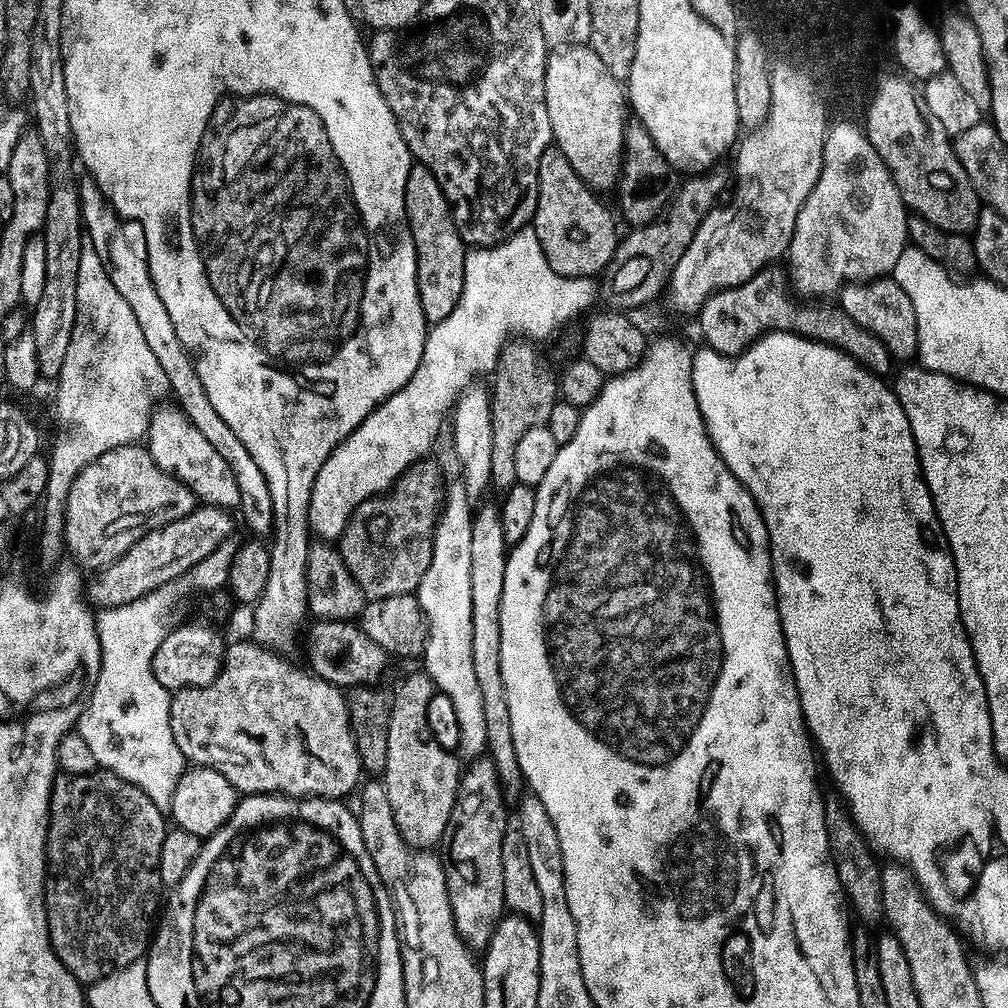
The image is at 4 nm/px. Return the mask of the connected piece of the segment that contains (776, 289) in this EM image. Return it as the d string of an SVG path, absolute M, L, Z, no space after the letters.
M769 266L758 274L754 274L746 282L742 282L733 288L724 288L716 292L713 296L708 296L706 302L700 307L698 321L700 320L700 332L704 335L704 344L713 348L718 354L723 356L738 356L747 348L752 346L754 340L759 340L761 335L766 332L799 332L801 336L807 336L809 340L820 340L828 344L831 348L842 350L850 358L854 358L863 368L870 372L875 372L877 376L887 377L887 372L893 371L894 358L886 350L884 343L866 326L858 326L850 314L846 314L839 306L832 302L804 302L808 304L795 304L788 300L790 293L790 276L783 267Z

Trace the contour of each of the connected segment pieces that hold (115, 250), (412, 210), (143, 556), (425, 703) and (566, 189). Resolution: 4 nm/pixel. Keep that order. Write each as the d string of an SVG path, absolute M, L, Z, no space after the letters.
M84 174L79 177L80 189L80 218L83 231L90 239L90 246L102 258L104 269L108 271L110 282L114 282L118 294L126 298L130 310L134 310L134 318L138 318L138 326L142 326L142 335L150 346L154 358L162 365L162 371L168 379L168 386L175 403L191 424L198 430L202 430L202 438L222 454L226 466L234 470L234 478L238 482L238 494L240 495L239 515L244 515L244 524L249 528L251 535L256 538L264 538L272 530L272 503L270 502L270 490L262 470L258 470L258 462L250 458L250 450L238 442L238 434L222 422L218 410L210 402L206 394L206 386L202 386L202 378L198 378L193 357L185 348L182 338L178 338L178 330L174 330L174 322L170 322L170 314L166 314L166 306L162 306L162 298L158 298L158 290L152 281L152 275L148 269L148 247L146 246L146 234L142 226L136 220L129 220L120 215L112 207L110 201L102 194L91 176Z
M413 163L410 174L406 178L404 201L408 229L416 247L418 298L422 304L422 314L427 318L429 325L434 325L442 322L442 318L446 318L446 314L450 314L450 310L458 306L464 281L466 245L452 220L452 210L442 194L442 186L438 186L438 178L430 174L425 164Z
M200 504L186 518L178 518L138 540L122 556L112 564L99 569L93 580L86 584L86 599L89 605L97 609L124 606L126 602L134 602L170 582L174 582L182 574L186 574L202 558L214 554L222 542L233 539L233 513L226 508L219 508L213 504Z
M423 670L410 673L394 688L386 766L382 773L382 783L386 798L390 798L390 810L394 814L398 834L402 834L410 847L421 850L435 849L443 841L446 822L450 822L450 810L454 810L462 771L457 753L447 752L436 741L428 725L428 707L432 704L432 696L432 680Z
M550 146L544 151L538 166L536 215L530 224L536 229L546 262L558 274L595 277L607 269L616 253L616 224L607 206L599 199L603 200L582 182L582 178L578 178L574 166L566 162L566 154L562 154L560 148Z

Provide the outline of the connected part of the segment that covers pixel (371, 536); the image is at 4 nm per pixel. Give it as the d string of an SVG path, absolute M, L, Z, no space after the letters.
M421 458L402 473L395 484L387 492L371 496L363 500L352 517L346 522L344 532L338 541L338 549L346 570L354 578L368 600L381 600L415 593L422 582L422 574L426 574L426 566L430 566L430 554L434 550L434 530L436 519L440 517L440 509L444 502L445 481L440 480L440 468L432 458Z

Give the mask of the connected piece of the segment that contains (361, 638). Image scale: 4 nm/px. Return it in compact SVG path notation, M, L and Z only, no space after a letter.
M316 620L307 625L306 636L307 632L308 641L304 644L308 651L307 667L341 690L375 685L379 681L376 679L388 668L389 653L361 632L355 623L347 620Z

